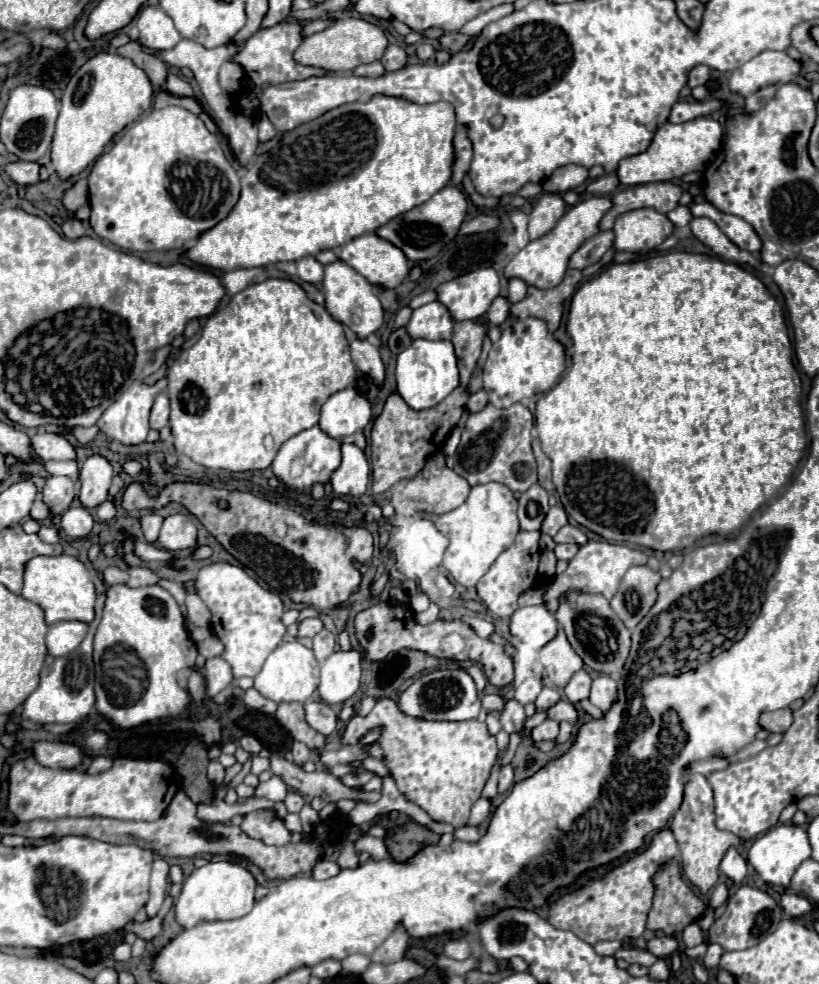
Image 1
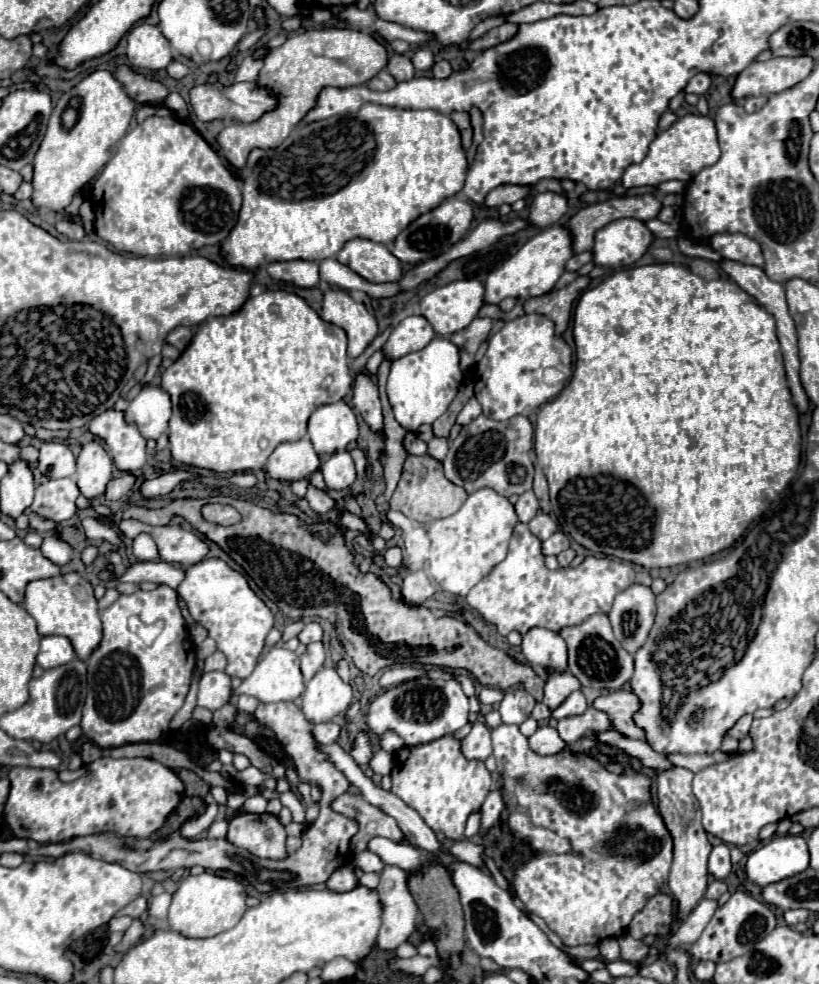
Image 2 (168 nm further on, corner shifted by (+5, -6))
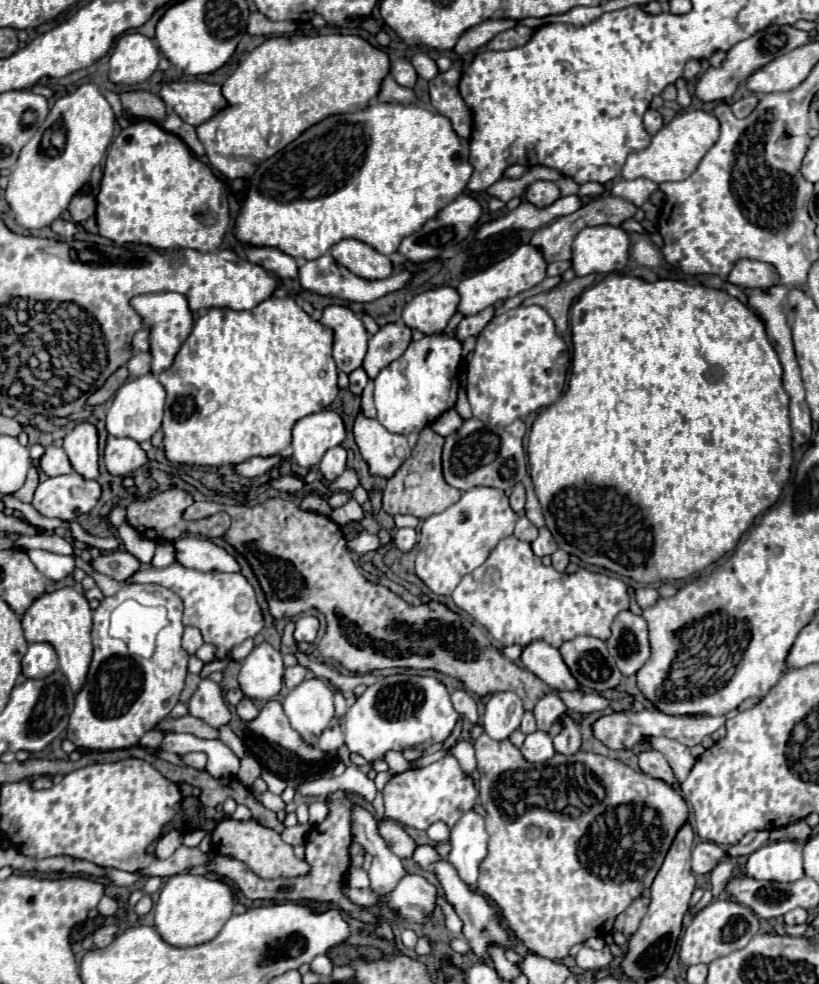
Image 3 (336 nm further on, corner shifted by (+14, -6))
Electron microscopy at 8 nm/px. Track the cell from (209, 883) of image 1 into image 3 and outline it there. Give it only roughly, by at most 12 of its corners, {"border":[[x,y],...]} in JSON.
{"border":[[166,879],[154,925],[166,943],[194,947],[232,917],[224,881]]}

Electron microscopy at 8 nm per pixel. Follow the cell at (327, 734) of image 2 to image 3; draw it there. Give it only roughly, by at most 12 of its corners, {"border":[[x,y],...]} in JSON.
{"border":[[328,727],[316,743],[322,751],[336,753],[344,745],[342,729]]}

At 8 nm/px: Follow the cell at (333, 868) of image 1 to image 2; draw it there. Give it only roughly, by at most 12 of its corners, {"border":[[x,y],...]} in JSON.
{"border":[[343,865],[325,885],[345,893],[359,887],[353,867]]}

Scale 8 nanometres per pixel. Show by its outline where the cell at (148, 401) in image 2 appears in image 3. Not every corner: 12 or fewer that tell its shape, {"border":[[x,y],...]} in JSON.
{"border":[[156,373],[126,381],[106,415],[114,437],[138,443],[162,425]]}

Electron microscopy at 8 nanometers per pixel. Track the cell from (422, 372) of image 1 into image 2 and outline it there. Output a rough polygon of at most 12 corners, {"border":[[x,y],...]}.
{"border":[[437,337],[392,361],[387,397],[417,431],[455,399],[459,349]]}

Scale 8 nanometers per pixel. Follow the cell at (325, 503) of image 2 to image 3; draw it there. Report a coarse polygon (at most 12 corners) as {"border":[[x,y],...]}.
{"border":[[290,475],[270,481],[278,491],[298,493],[304,489],[304,481],[300,477]]}

